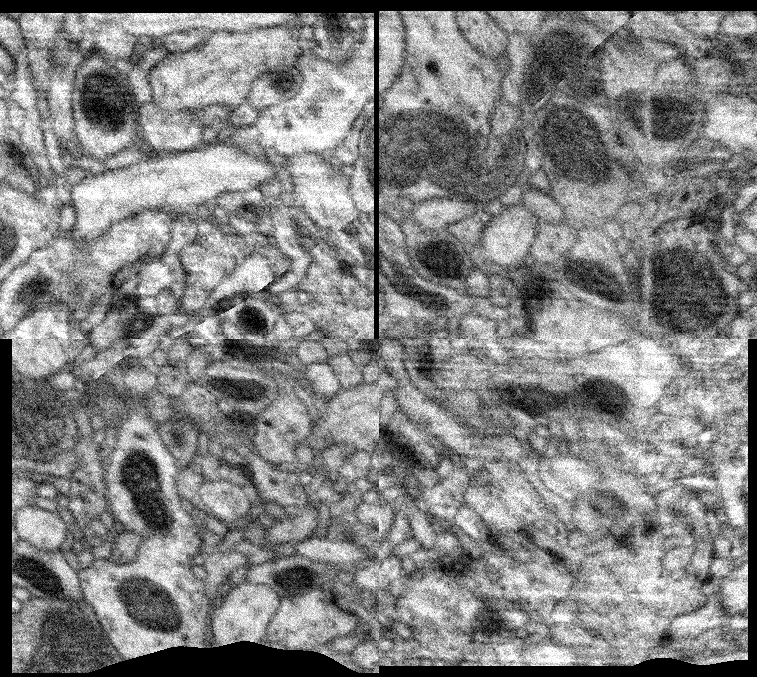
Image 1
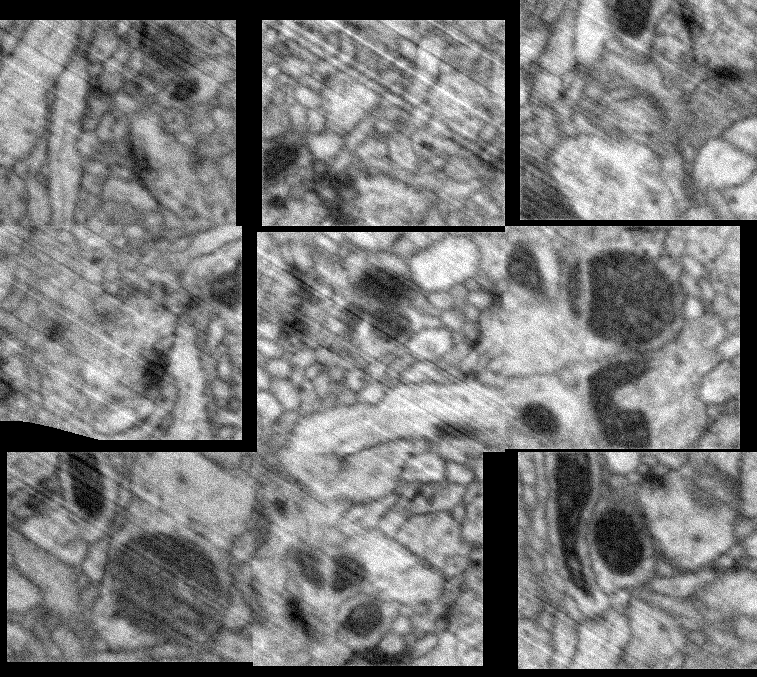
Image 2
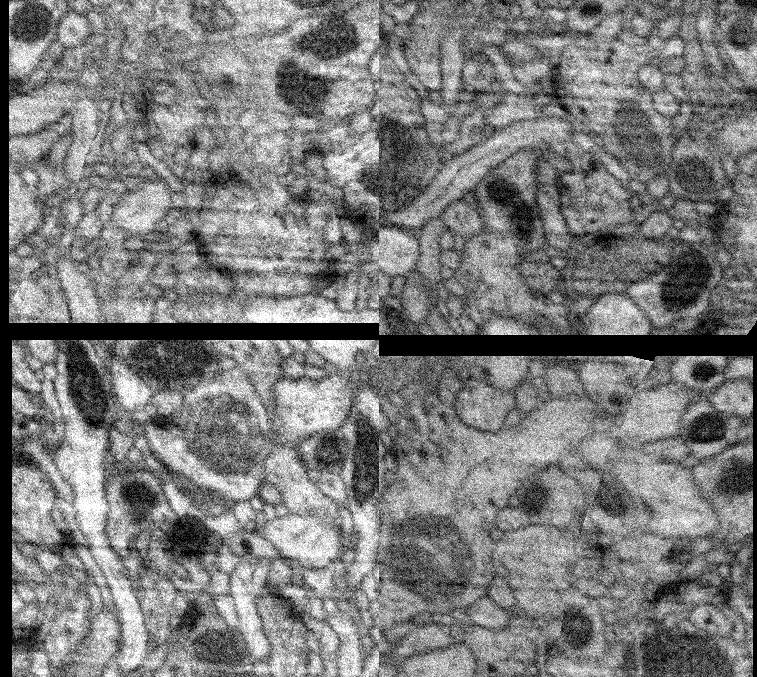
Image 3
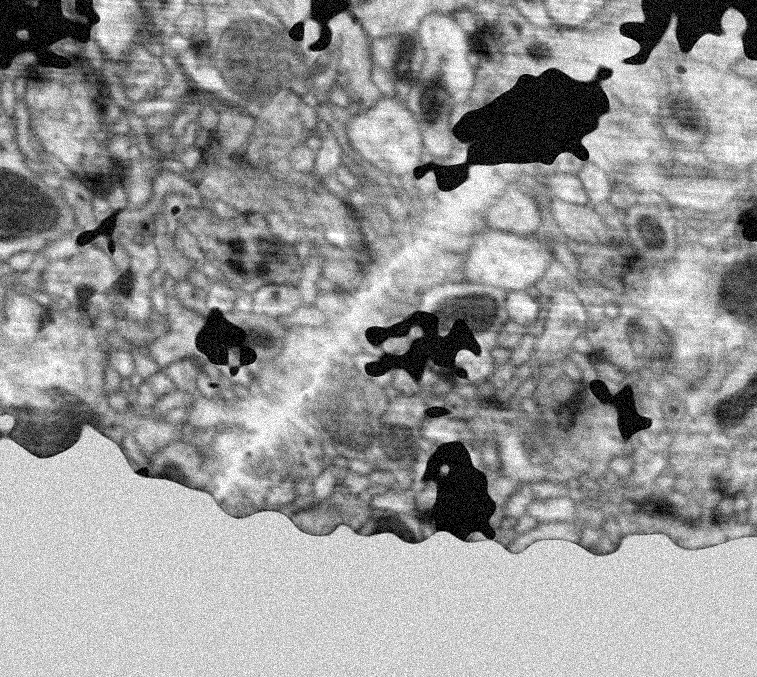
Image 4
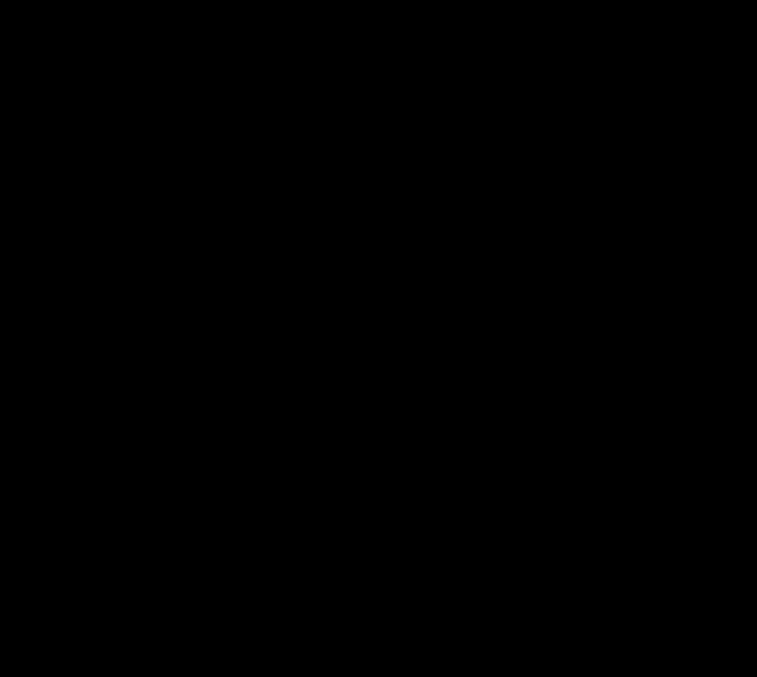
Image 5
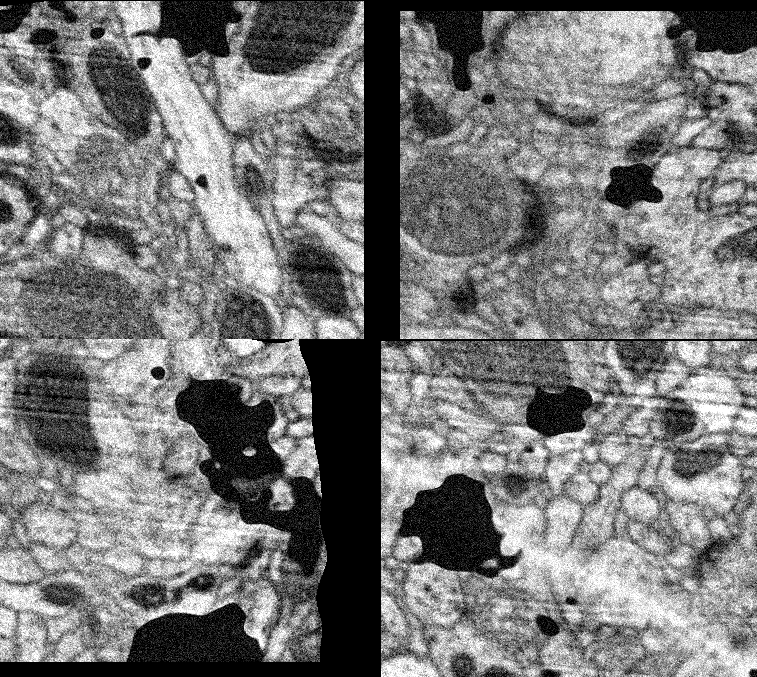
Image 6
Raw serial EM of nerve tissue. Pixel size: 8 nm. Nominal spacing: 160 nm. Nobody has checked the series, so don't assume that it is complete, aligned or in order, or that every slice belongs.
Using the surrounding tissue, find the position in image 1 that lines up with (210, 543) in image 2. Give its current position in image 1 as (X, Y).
(467, 121)

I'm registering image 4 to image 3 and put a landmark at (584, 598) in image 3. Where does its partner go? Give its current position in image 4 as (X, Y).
(664, 216)

